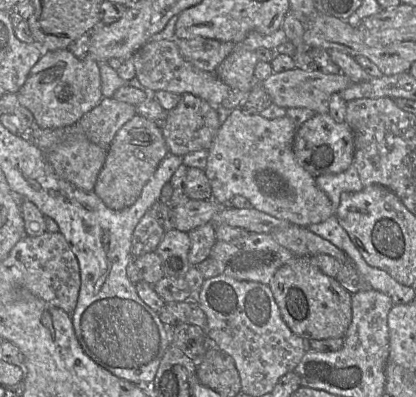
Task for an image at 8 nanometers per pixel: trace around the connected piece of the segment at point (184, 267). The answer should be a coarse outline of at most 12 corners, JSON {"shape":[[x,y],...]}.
{"shape":[[166,231],[155,252],[164,276],[185,278],[191,267],[187,232]]}

